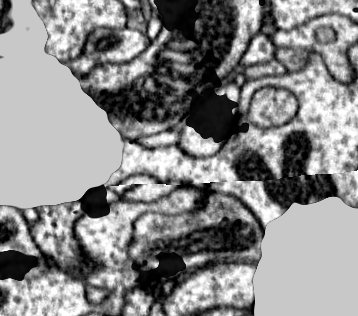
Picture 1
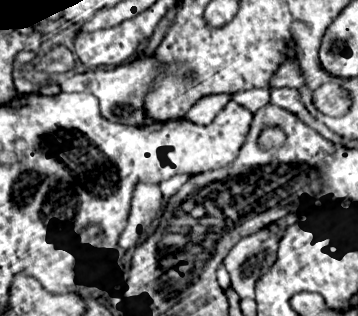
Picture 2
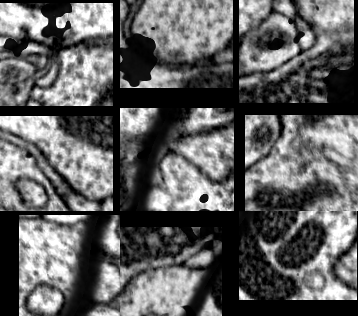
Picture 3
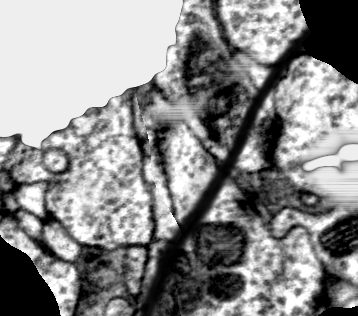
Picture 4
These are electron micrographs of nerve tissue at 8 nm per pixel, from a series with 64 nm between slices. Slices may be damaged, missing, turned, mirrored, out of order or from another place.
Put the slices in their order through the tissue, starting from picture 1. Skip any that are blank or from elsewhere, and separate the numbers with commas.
1, 2, 3, 4

